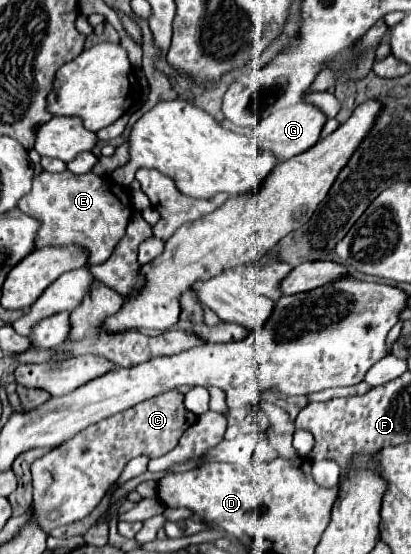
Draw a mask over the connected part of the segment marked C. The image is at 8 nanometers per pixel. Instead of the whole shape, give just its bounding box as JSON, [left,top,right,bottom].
[32,390,198,532]

